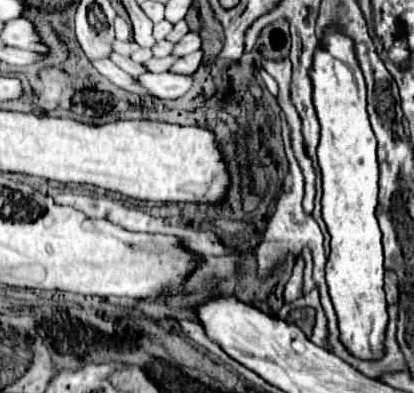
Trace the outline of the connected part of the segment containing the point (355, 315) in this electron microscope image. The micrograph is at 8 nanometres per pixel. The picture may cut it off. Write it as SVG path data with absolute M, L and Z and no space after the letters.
M328 25L326 31L324 31L324 37L320 41L320 47L314 51L314 59L312 59L312 67L310 67L310 79L312 79L312 99L314 99L314 107L316 107L316 115L318 115L318 121L320 121L320 127L322 127L322 133L320 133L320 145L318 145L318 165L322 169L322 187L324 187L324 195L322 195L322 201L324 201L324 211L322 211L322 217L326 221L326 227L328 227L328 233L332 237L330 241L330 257L328 257L328 265L326 265L326 281L328 281L328 289L330 289L330 297L332 297L332 303L334 303L334 309L336 309L336 315L338 315L338 327L340 327L340 339L342 343L348 347L348 351L360 359L378 359L382 357L384 353L384 331L386 331L386 325L388 325L388 313L386 313L386 299L384 299L384 289L382 289L382 279L384 279L384 265L382 265L382 243L380 243L380 227L378 227L378 221L376 221L376 197L378 197L378 161L376 161L376 137L374 137L374 131L370 127L370 121L368 121L368 111L366 111L366 83L364 83L364 75L362 75L362 69L358 65L358 59L356 59L356 53L354 53L354 41L342 33L342 29L338 25Z

